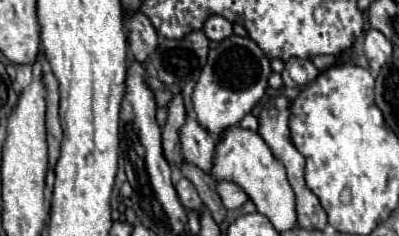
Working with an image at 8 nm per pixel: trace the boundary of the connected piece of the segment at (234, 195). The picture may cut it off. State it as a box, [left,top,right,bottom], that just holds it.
[217,181,247,211]

